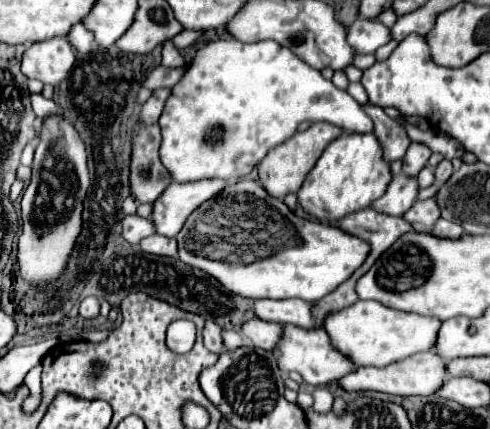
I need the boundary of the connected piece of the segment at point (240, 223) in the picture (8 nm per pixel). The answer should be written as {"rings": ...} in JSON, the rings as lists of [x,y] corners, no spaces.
{"rings":[[[241,180],[227,186],[213,200],[203,202],[185,222],[181,232],[175,236],[179,244],[179,260],[199,268],[213,278],[217,278],[229,292],[247,296],[247,298],[301,298],[301,300],[321,300],[341,286],[353,272],[365,262],[371,246],[361,238],[347,234],[331,224],[311,222],[295,216],[283,200],[267,194],[263,186],[255,180]]]}

